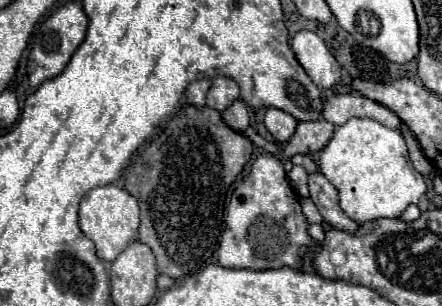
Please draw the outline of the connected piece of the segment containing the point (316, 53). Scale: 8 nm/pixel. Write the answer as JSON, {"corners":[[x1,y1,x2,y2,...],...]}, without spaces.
{"corners":[[310,30,298,32,292,38,292,50,298,62,302,64,302,68,308,72,308,76,318,88,330,88,340,82,342,68,340,64,336,68,336,58,332,50,318,34]]}

